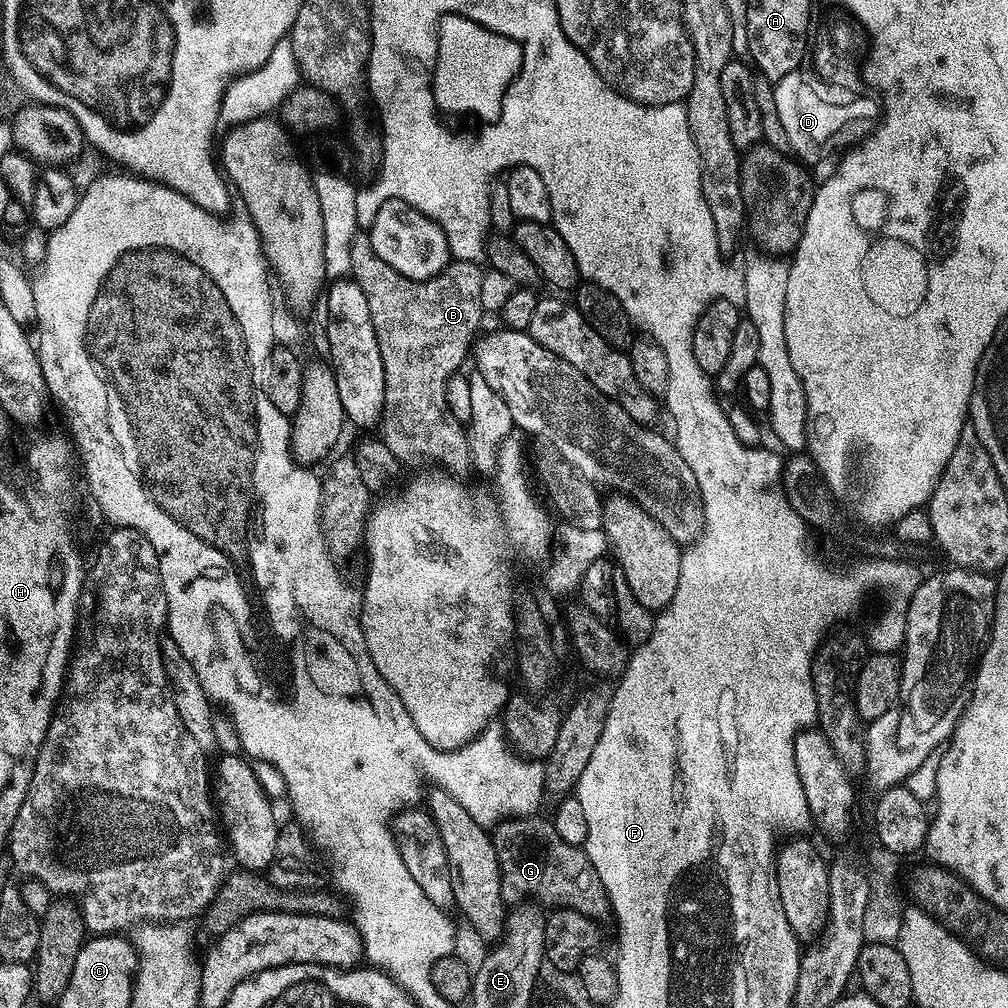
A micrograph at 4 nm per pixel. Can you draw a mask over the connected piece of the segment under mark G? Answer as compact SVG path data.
M543 815L517 816L500 821L491 829L492 845L498 858L498 870L500 871L500 892L509 905L519 906L525 902L531 902L537 906L543 906L548 910L569 908L580 912L583 916L600 918L603 912L609 911L608 896L604 892L602 882L594 870L594 866L588 861L583 847L568 845L558 836L558 831L551 819L543 820Z

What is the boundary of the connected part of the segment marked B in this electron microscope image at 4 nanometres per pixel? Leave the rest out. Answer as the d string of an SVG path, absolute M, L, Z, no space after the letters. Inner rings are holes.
M357 231L353 238L349 273L366 294L366 303L370 305L370 322L374 322L374 334L378 334L382 366L386 370L382 441L390 448L390 453L394 454L400 466L437 464L448 472L469 471L468 434L465 425L456 421L448 408L446 394L448 380L463 369L460 367L467 356L469 359L474 341L481 331L480 319L486 316L482 306L482 278L485 269L476 264L479 263L453 259L440 275L429 280L411 280L378 258L367 231Z

